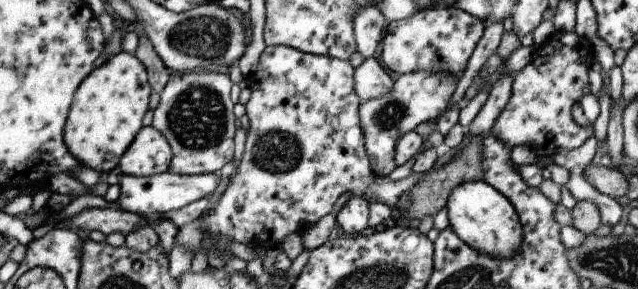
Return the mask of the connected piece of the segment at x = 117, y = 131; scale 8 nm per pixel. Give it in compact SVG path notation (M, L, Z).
M120 51L91 71L74 93L64 125L64 143L70 155L98 173L117 171L122 155L144 127L142 119L150 107L151 92L146 68L134 54Z

